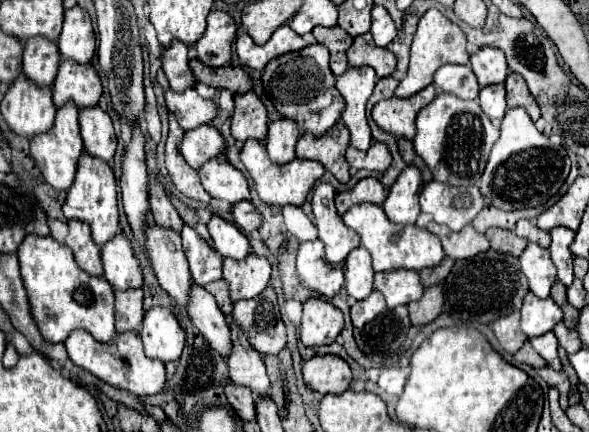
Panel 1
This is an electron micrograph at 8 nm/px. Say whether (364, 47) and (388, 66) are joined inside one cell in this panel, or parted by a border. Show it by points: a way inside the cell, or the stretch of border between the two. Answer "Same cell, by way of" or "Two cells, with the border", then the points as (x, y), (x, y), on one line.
Same cell, by way of (375, 59)

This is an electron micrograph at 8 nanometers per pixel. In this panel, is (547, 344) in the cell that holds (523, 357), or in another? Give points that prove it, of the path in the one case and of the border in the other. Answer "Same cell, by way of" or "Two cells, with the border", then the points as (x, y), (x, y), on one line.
Two cells, with the border (528, 341), (531, 343), (531, 346), (545, 359), (546, 365)

